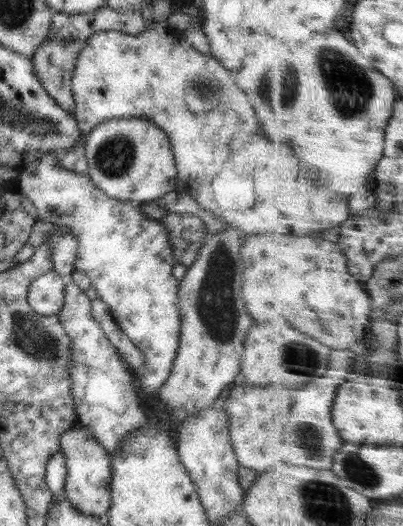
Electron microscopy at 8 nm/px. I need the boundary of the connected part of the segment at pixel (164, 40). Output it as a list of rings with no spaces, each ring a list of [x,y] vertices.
[[[150,21],[147,30],[136,35],[116,30],[93,33],[77,57],[71,88],[75,103],[72,114],[84,136],[94,126],[114,118],[148,119],[162,127],[174,145],[172,150],[178,169],[175,191],[194,198],[202,209],[238,229],[242,235],[316,235],[318,231],[334,229],[352,218],[350,197],[326,187],[314,187],[310,179],[302,179],[304,163],[290,145],[270,143],[264,137],[246,94],[231,72],[209,53],[194,49],[179,32],[176,36],[167,22]]]

